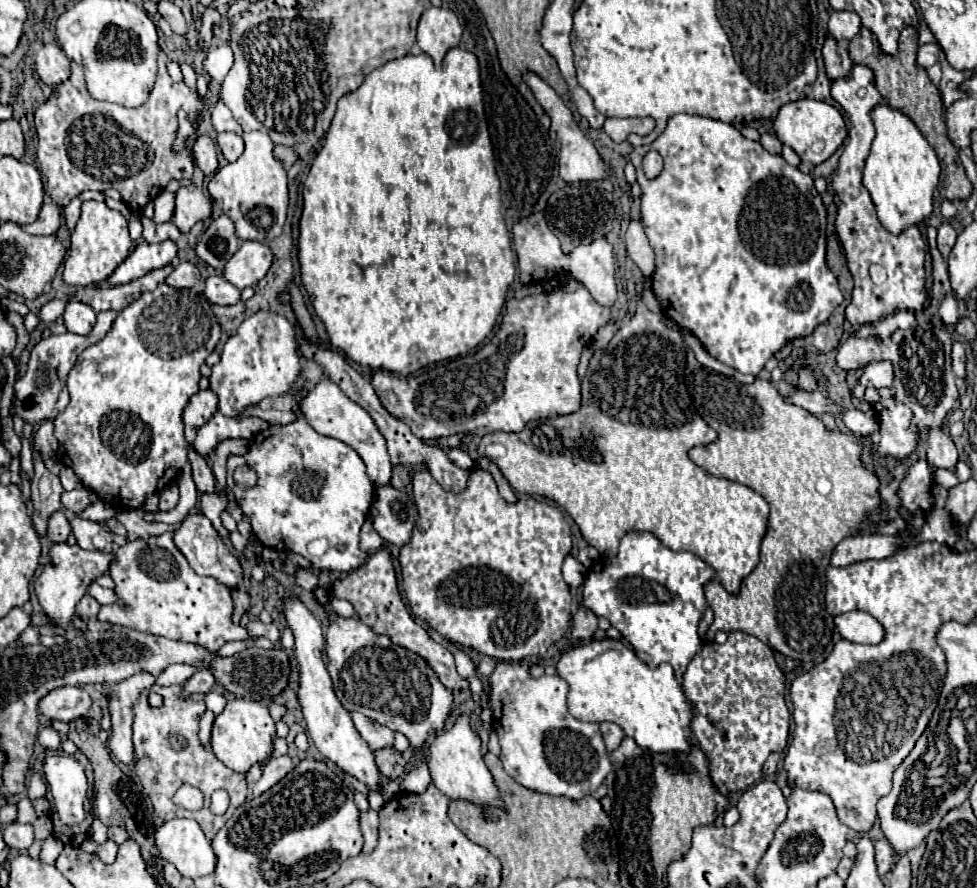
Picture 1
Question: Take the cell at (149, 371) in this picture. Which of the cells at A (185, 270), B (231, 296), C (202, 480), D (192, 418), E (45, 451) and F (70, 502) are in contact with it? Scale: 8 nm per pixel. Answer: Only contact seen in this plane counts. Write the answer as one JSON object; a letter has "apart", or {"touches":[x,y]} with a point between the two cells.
{"A":{"touches":[178,288]},"B":{"touches":[206,297]},"C":{"touches":[186,452]},"D":{"touches":[186,405]},"E":{"touches":[55,436]},"F":{"touches":[90,490]}}

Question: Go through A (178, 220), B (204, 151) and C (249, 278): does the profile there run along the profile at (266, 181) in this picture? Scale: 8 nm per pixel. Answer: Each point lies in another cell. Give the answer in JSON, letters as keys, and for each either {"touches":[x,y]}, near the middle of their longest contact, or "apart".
{"A":{"touches":[210,198]},"B":{"touches":[213,173]},"C":{"touches":[253,240]}}

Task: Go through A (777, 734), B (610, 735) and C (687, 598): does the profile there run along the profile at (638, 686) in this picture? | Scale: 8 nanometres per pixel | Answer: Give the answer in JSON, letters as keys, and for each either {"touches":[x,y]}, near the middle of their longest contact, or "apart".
{"A":{"touches":[691,710]},"B":{"touches":[615,723]},"C":{"touches":[647,664]}}

